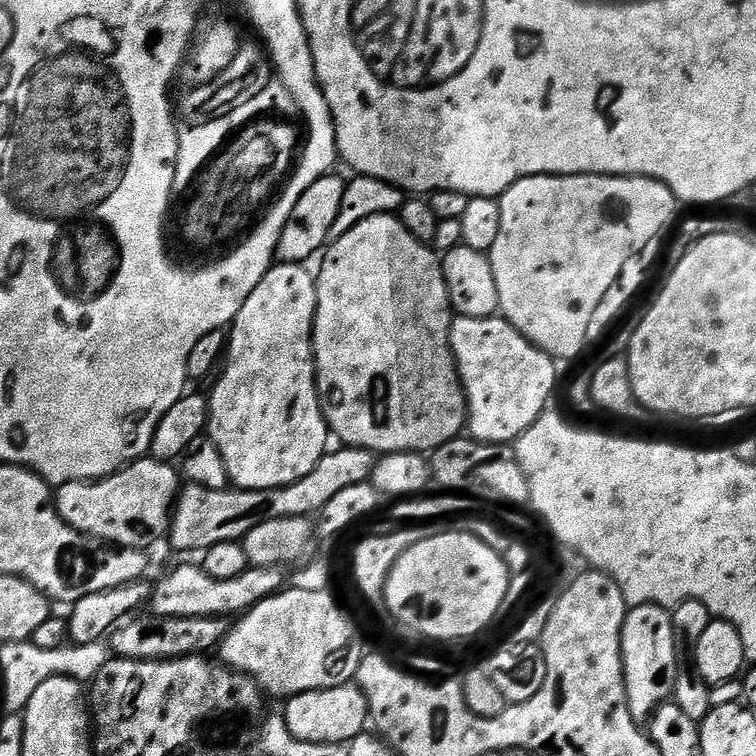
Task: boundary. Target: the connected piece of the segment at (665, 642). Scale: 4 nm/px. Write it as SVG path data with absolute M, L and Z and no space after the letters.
M643 604L637 608L629 607L624 616L620 635L624 685L630 714L637 722L644 722L661 704L673 699L676 690L676 631L672 625L672 613L661 604Z

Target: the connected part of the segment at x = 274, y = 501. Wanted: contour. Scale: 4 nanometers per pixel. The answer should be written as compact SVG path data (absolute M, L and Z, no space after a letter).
M340 446L337 449L337 452L325 451L314 470L290 486L270 490L233 490L231 487L206 490L197 484L181 487L180 495L176 497L176 507L172 509L172 527L166 535L167 543L172 543L180 552L200 554L205 548L218 546L218 542L243 541L254 526L274 518L315 517L324 509L326 502L342 490L369 481L378 459L377 453L368 448Z

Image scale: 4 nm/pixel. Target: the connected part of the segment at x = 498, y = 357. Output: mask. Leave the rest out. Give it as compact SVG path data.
M497 314L490 318L466 318L453 315L448 345L452 347L452 357L460 375L460 385L464 387L464 397L468 399L468 419L466 432L471 439L483 444L511 445L549 407L548 399L556 388L557 361L546 355L541 348L535 348L513 324Z

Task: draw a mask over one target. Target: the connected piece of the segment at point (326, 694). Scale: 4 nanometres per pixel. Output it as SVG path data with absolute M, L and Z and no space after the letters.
M355 683L339 684L333 688L310 690L287 697L282 719L290 734L302 742L347 745L369 727L368 703Z

